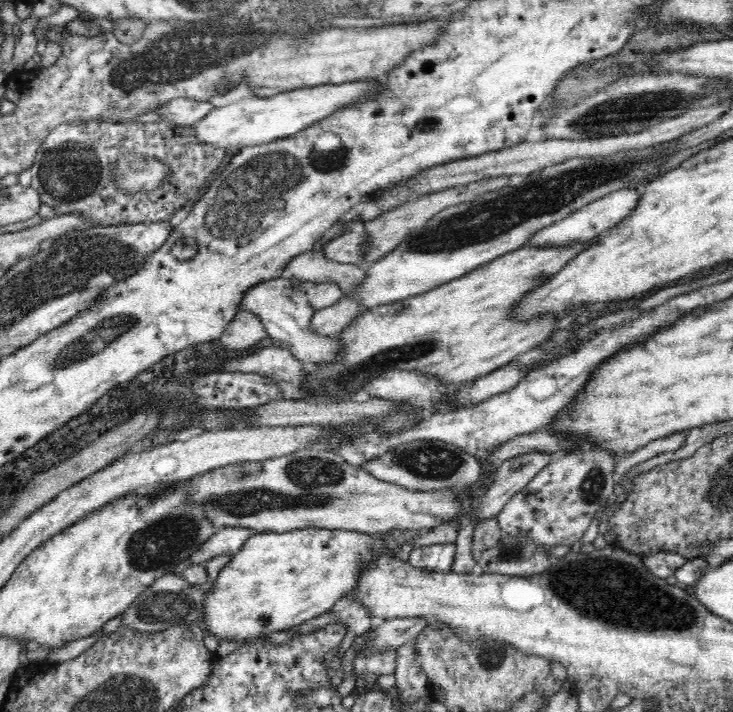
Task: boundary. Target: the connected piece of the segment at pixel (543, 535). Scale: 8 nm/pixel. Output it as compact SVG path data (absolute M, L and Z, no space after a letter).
M590 450L557 456L547 464L520 492L506 502L498 516L498 527L502 533L511 537L524 537L542 547L572 546L579 542L590 523L598 517L601 510L607 508L618 475L614 473L616 460L607 450Z

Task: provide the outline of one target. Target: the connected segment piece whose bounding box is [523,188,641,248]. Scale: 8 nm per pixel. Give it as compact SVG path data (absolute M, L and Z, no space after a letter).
M620 189L609 192L606 196L585 204L580 210L573 212L570 216L553 222L546 228L533 232L532 236L524 243L524 247L548 248L548 246L570 246L578 242L586 242L596 238L608 228L616 226L625 216L628 216L633 208L639 203L641 194L636 189Z

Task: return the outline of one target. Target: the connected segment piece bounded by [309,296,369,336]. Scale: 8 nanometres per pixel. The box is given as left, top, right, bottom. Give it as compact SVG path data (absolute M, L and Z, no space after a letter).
M344 296L332 306L322 310L315 310L310 319L309 327L310 330L322 336L334 336L336 333L343 331L352 322L352 319L368 309L362 307L353 298Z

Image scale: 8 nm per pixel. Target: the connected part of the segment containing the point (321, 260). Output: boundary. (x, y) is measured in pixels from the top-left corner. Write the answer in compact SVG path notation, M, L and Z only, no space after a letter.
M314 248L293 256L283 270L284 279L313 283L336 282L344 294L353 293L361 285L365 270L358 265L338 263L328 259L322 248Z

